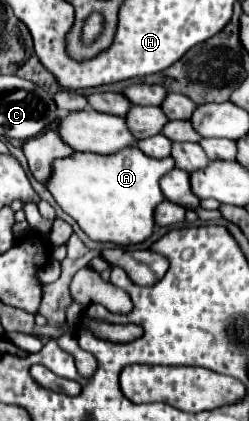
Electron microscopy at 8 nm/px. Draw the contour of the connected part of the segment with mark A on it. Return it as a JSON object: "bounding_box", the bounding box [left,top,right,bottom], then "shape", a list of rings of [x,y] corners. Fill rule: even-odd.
{"bounding_box":[47,147,175,245],"shape":[[[137,147],[107,157],[97,153],[73,153],[71,157],[53,163],[53,179],[49,179],[47,189],[57,205],[77,221],[89,239],[135,245],[153,235],[155,207],[163,201],[159,179],[171,169],[175,169],[171,157],[153,159]]]}

